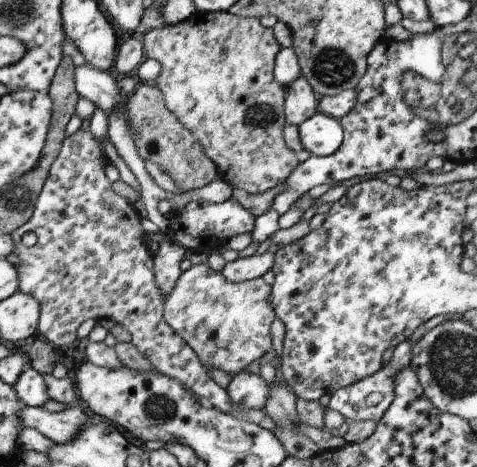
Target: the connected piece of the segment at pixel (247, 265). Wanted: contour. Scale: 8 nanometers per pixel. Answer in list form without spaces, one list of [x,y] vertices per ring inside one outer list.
[[[266,251],[260,256],[238,258],[235,261],[227,262],[221,273],[231,283],[241,283],[262,277],[263,274],[271,270],[274,257],[275,254]]]

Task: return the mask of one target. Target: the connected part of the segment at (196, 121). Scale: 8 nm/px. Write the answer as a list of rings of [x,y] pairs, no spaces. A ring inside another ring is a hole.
[[[230,11],[218,12],[194,12],[186,20],[175,25],[166,25],[152,29],[145,35],[140,36],[145,50],[146,58],[154,58],[162,64],[162,70],[156,79],[157,87],[162,91],[165,105],[170,112],[177,116],[177,119],[198,139],[201,147],[205,150],[205,155],[217,166],[220,178],[226,180],[228,184],[244,189],[251,195],[262,194],[277,184],[282,184],[290,176],[290,173],[300,164],[297,152],[293,151],[283,137],[285,119],[285,91],[273,75],[275,58],[282,48],[274,36],[273,27],[265,27],[261,19],[256,17],[234,16]]]

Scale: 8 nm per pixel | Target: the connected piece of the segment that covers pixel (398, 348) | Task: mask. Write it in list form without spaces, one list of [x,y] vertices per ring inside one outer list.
[[[406,340],[396,345],[391,360],[383,364],[374,374],[364,377],[350,386],[339,388],[334,394],[325,398],[327,408],[337,410],[347,421],[365,421],[370,419],[378,422],[394,400],[395,378],[399,372],[409,367],[411,348],[415,344],[410,344],[408,341]]]

